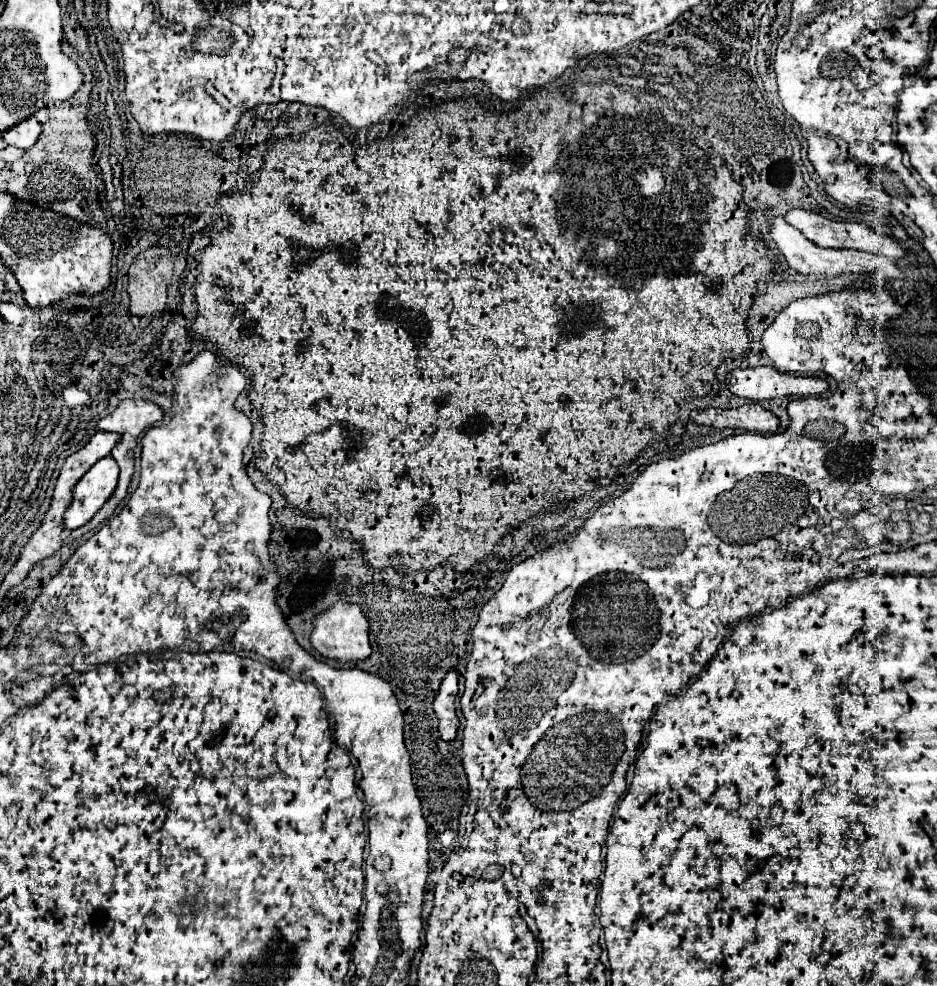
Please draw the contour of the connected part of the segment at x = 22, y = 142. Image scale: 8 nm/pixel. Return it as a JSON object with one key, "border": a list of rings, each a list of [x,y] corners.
{"border":[[[29,116],[27,120],[15,124],[15,128],[9,128],[7,132],[1,132],[1,136],[7,144],[17,146],[21,150],[31,148],[37,142],[39,134],[41,134],[41,124],[37,122],[35,116]]]}

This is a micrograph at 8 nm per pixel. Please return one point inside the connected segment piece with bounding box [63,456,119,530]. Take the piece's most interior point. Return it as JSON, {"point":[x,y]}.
{"point":[95,487]}

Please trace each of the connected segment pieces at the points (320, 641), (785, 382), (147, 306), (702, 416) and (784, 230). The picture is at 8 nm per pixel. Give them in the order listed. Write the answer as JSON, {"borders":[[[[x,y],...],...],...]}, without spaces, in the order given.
{"borders":[[[[335,602],[331,608],[327,608],[327,612],[319,612],[319,616],[315,616],[311,644],[321,656],[327,656],[327,658],[337,658],[341,662],[363,660],[371,654],[367,618],[363,616],[363,612],[359,610],[357,604]]],[[[745,368],[729,374],[729,390],[735,396],[751,400],[769,400],[781,396],[819,396],[827,382],[813,376],[785,374],[775,368]]],[[[153,246],[137,254],[127,276],[131,316],[151,316],[165,308],[167,288],[173,278],[173,258],[165,248]]],[[[747,404],[741,408],[705,408],[705,410],[691,410],[691,418],[697,424],[713,426],[713,428],[737,428],[747,432],[777,432],[779,420],[773,412],[765,410],[761,404]]],[[[773,216],[769,218],[769,236],[777,244],[779,252],[785,256],[787,264],[801,272],[801,274],[815,274],[815,276],[837,276],[837,274],[847,274],[847,272],[875,272],[881,270],[885,278],[905,278],[897,266],[883,256],[875,256],[869,252],[859,252],[859,250],[849,250],[849,248],[819,248],[817,244],[811,244],[797,228],[791,228],[783,216]]]]}

